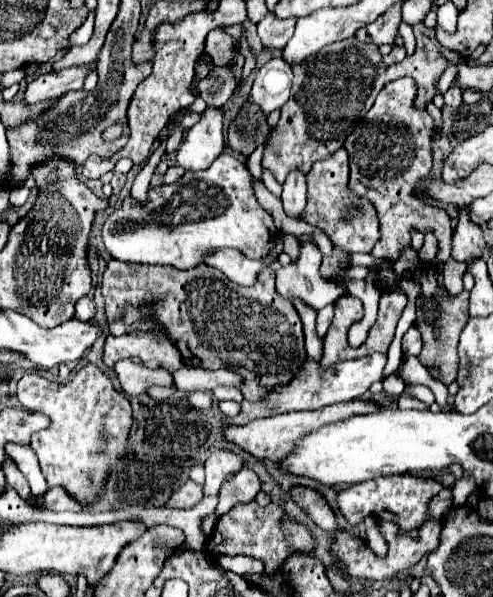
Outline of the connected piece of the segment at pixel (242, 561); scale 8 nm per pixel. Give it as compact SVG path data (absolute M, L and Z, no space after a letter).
M237 555L234 557L220 556L217 558L217 563L225 571L230 570L239 575L247 573L256 573L261 575L264 571L264 564L262 561L243 555Z

